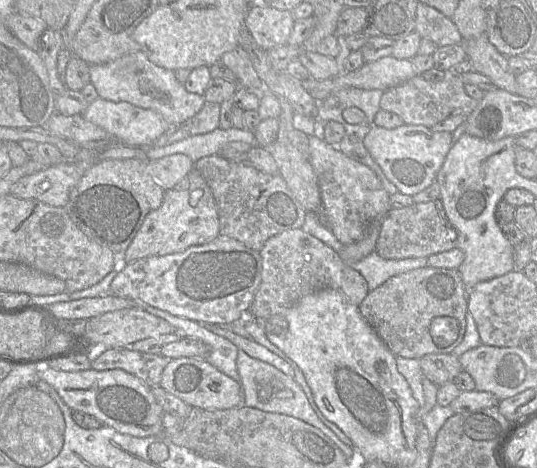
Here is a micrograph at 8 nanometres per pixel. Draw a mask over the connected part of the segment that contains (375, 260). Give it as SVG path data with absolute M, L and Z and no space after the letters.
M376 251L354 263L352 268L367 281L369 291L376 289L389 278L413 269L427 266L426 257L384 259Z

